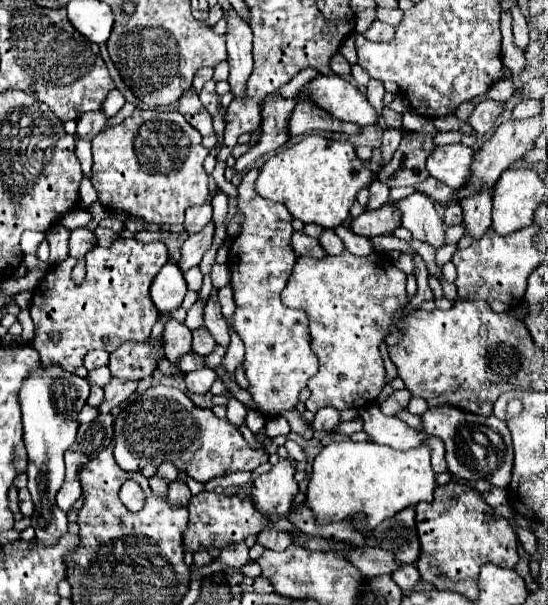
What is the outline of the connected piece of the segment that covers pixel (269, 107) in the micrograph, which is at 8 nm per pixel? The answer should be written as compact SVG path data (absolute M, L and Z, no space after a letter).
M276 93L268 95L262 105L262 137L260 141L250 147L240 159L236 159L234 171L244 171L252 161L268 151L276 151L282 147L290 137L286 137L286 117L290 117L290 109L294 109L294 99L284 99Z

